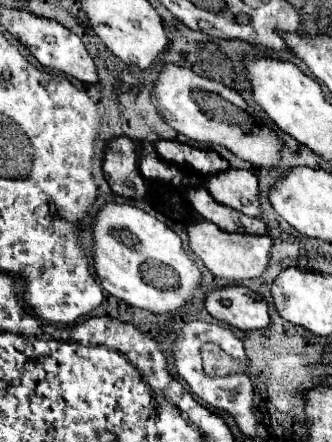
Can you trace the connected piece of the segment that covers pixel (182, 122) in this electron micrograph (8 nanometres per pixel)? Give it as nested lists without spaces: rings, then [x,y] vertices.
[[[166,64],[156,82],[154,82],[154,90],[152,90],[152,102],[154,106],[158,108],[158,114],[166,120],[168,126],[172,126],[176,132],[184,134],[186,138],[190,140],[196,140],[196,142],[214,142],[214,144],[220,144],[220,146],[226,146],[230,152],[234,152],[236,156],[240,156],[242,160],[250,162],[250,164],[258,164],[260,168],[272,168],[280,162],[280,138],[276,132],[272,132],[270,128],[262,126],[260,122],[250,130],[250,132],[244,132],[238,124],[234,126],[228,126],[224,122],[214,122],[212,118],[208,118],[194,102],[192,98],[192,90],[208,90],[208,92],[218,92],[222,98],[230,100],[232,104],[236,104],[238,108],[246,110],[252,118],[258,120],[258,114],[242,100],[242,96],[232,90],[232,88],[226,88],[224,84],[220,82],[214,82],[214,80],[208,80],[204,76],[198,76],[194,74],[192,70],[188,68],[180,68],[176,64]]]

